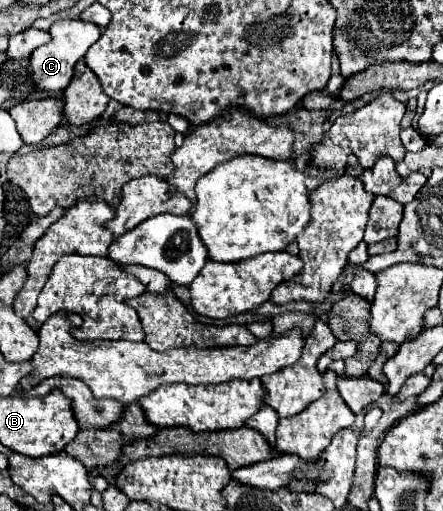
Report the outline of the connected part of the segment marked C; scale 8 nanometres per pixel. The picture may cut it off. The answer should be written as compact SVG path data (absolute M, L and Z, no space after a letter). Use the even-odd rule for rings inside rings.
M65 19L65 21L53 23L49 33L51 33L51 41L31 53L31 61L29 61L31 81L43 91L63 91L73 77L73 65L79 59L83 59L87 49L101 37L101 29L89 21Z

